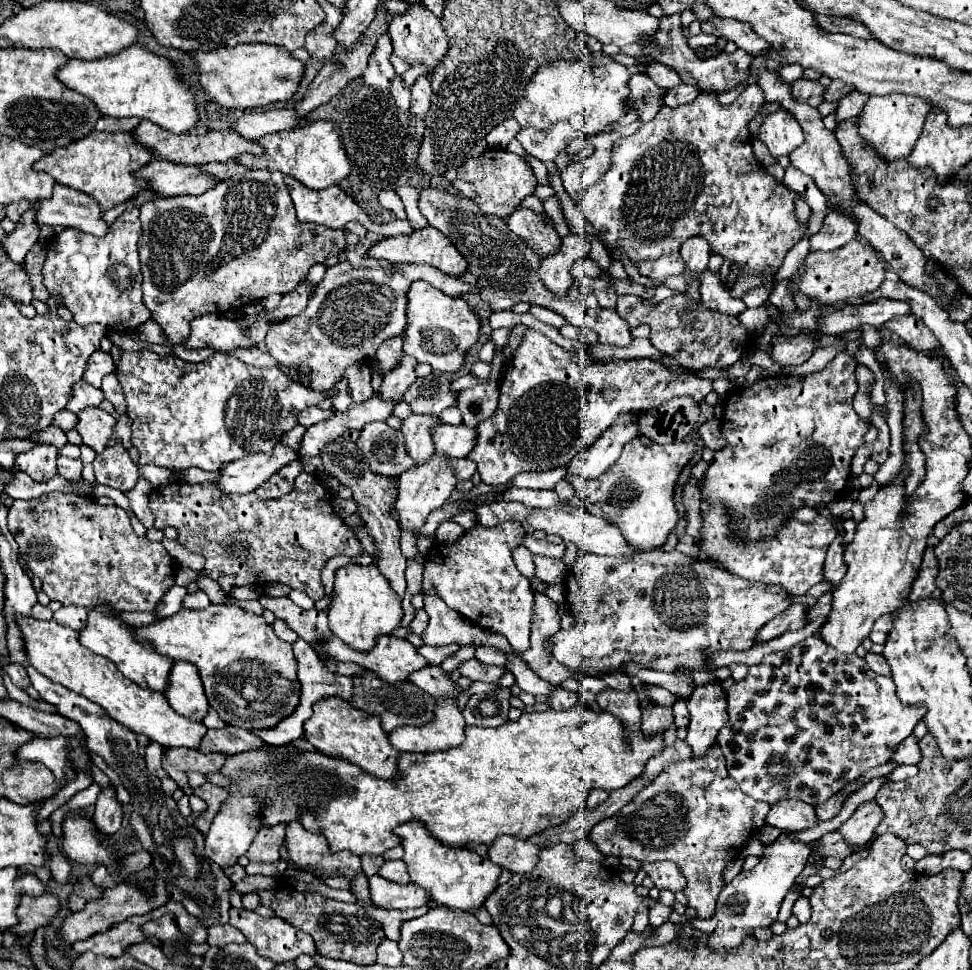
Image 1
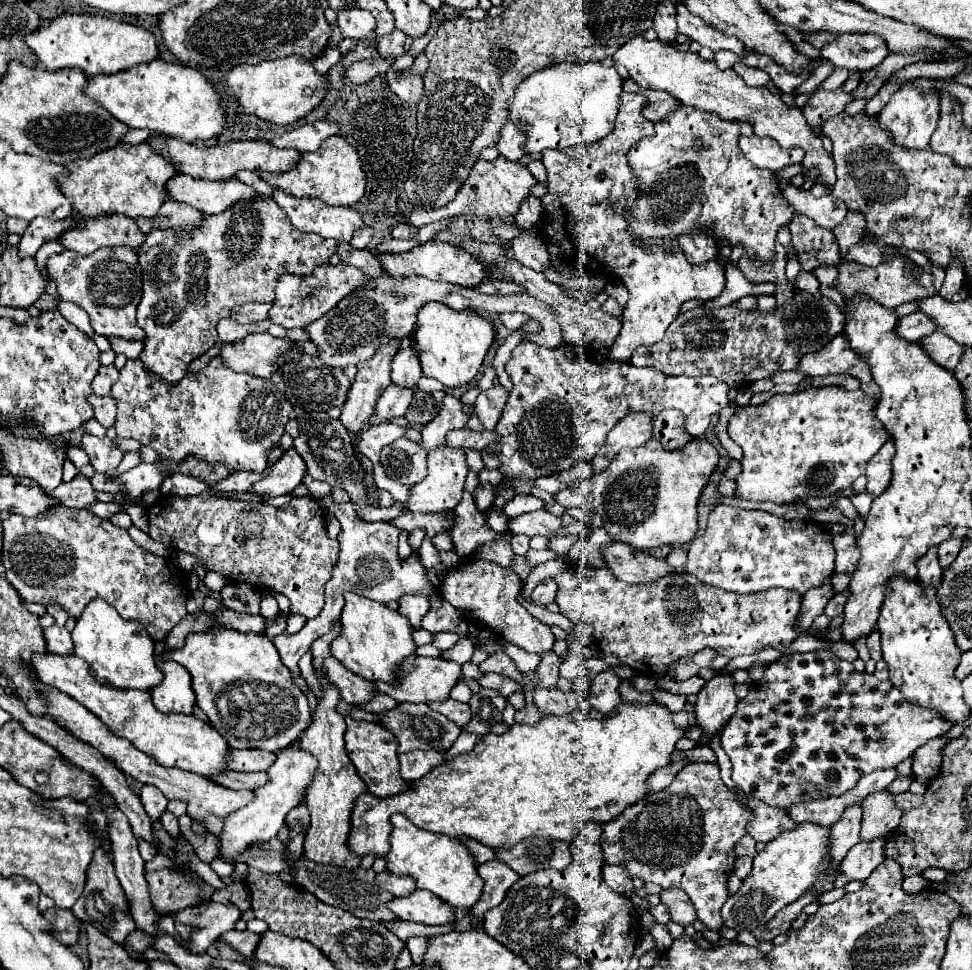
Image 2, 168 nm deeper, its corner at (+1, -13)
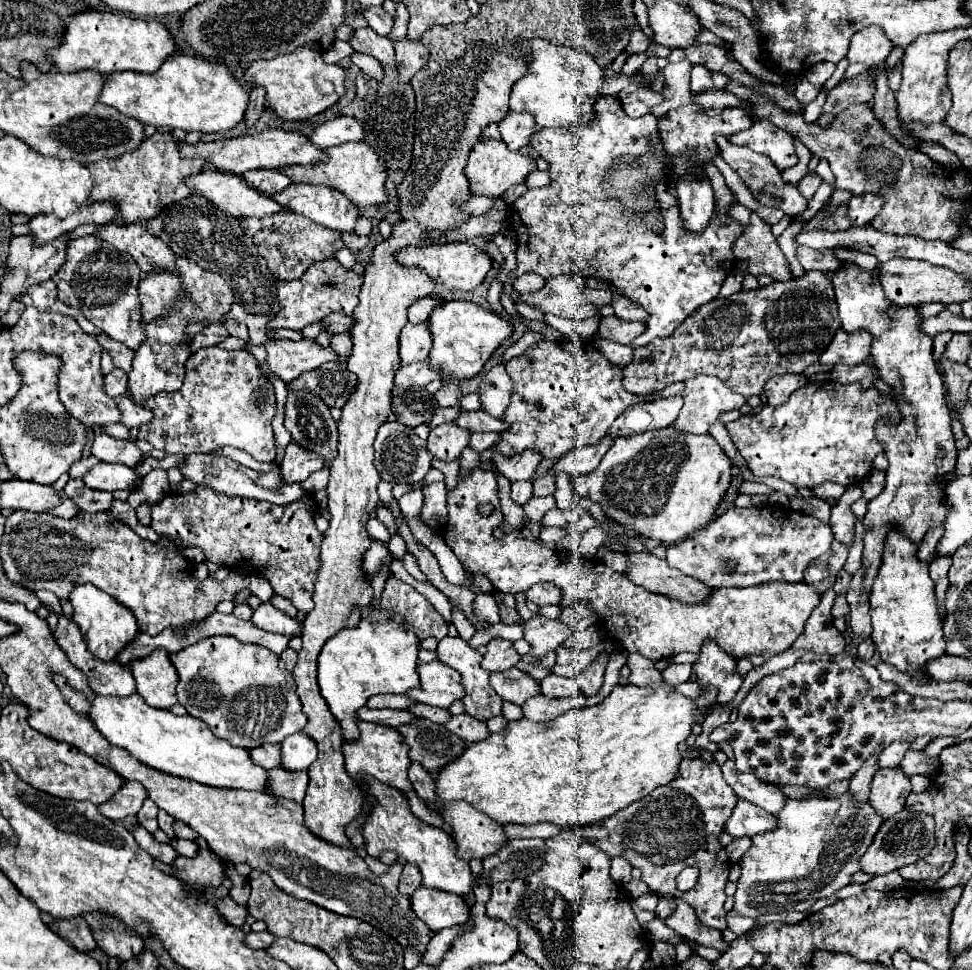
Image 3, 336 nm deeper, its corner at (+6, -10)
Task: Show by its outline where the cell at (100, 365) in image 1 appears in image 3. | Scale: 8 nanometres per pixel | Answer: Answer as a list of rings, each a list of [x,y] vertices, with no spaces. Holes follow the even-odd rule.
[[[114,368],[106,378],[104,378],[104,390],[110,398],[124,396],[128,390],[128,374],[122,372],[120,368]]]

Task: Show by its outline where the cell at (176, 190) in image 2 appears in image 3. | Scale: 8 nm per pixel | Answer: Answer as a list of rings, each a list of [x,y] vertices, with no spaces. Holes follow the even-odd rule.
[[[204,170],[196,176],[190,176],[186,184],[194,194],[206,196],[220,210],[226,210],[238,218],[270,216],[284,210],[272,200],[272,196],[258,192],[238,174]]]

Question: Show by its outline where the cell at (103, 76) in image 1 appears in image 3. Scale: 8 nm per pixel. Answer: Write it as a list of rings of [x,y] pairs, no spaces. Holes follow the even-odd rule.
[[[174,54],[154,74],[114,72],[106,78],[100,94],[104,104],[120,110],[130,118],[156,128],[180,128],[186,132],[226,132],[234,128],[244,118],[248,98],[248,90],[224,64],[190,54]]]

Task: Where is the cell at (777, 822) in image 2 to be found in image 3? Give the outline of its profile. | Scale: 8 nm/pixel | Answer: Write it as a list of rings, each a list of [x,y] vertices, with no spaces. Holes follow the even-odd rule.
[[[740,798],[732,816],[728,818],[728,824],[724,830],[734,838],[740,838],[740,836],[752,838],[756,834],[770,832],[772,828],[776,828],[776,816],[772,816],[766,810],[762,810],[760,806]]]

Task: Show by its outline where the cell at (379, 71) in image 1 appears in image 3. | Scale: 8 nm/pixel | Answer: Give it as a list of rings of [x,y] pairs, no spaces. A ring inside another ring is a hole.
[[[382,6],[366,8],[362,14],[364,14],[368,26],[372,30],[376,30],[380,36],[388,36],[390,34],[390,30],[392,30],[392,16],[388,12],[384,12]]]

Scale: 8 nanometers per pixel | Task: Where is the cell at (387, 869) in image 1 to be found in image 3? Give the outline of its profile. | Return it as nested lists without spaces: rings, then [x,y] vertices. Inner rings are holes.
[[[406,864],[404,872],[402,872],[402,880],[400,880],[398,890],[402,894],[406,894],[406,896],[412,896],[418,886],[422,886],[420,884],[420,870],[414,864]]]

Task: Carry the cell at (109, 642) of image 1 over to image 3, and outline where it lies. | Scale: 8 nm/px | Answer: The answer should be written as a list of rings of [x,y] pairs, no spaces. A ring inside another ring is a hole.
[[[82,584],[82,586],[76,586],[68,600],[72,602],[74,606],[74,622],[80,626],[82,634],[84,634],[84,640],[90,648],[90,652],[104,660],[104,662],[112,662],[114,656],[128,644],[134,640],[134,636],[138,634],[138,626],[136,626],[136,618],[132,616],[132,612],[122,606],[118,600],[114,600],[112,596],[104,594],[102,590],[98,590],[94,584]]]

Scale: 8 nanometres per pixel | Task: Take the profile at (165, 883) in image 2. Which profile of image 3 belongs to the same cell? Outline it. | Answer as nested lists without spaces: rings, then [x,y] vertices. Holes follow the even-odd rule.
[[[200,848],[194,858],[178,856],[172,868],[178,870],[178,880],[192,884],[196,890],[202,890],[204,886],[220,886],[226,878],[224,860],[204,848]]]

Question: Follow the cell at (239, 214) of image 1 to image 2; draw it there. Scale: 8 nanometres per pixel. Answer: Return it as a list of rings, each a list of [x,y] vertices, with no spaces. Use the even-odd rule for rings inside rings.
[[[257,197],[253,203],[235,203],[229,211],[221,215],[205,217],[205,223],[197,231],[177,235],[177,231],[161,231],[153,227],[147,233],[141,249],[141,271],[143,271],[143,297],[139,303],[139,327],[145,329],[145,349],[141,361],[145,367],[177,383],[187,375],[187,363],[203,355],[215,343],[215,325],[219,319],[229,317],[235,305],[243,303],[272,303],[275,299],[277,279],[285,273],[291,275],[311,275],[315,267],[325,265],[335,253],[337,243],[333,239],[321,239],[317,235],[305,235],[293,229],[289,217],[273,201],[273,197]]]

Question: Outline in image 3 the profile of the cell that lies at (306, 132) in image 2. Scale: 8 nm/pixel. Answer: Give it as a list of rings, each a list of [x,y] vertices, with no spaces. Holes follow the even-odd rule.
[[[338,116],[318,126],[308,138],[314,146],[328,148],[328,146],[346,144],[346,142],[364,142],[366,134],[364,134],[364,126],[356,118]]]

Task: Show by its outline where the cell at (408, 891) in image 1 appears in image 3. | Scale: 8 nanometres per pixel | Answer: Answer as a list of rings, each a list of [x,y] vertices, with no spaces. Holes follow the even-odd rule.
[[[420,886],[412,894],[412,910],[434,932],[464,924],[470,914],[470,906],[462,896],[452,896],[450,892],[436,892],[424,886]]]

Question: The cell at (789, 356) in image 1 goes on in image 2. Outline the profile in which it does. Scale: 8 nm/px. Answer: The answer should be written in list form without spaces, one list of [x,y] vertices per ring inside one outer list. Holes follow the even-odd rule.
[[[837,335],[831,343],[827,343],[821,351],[809,353],[801,357],[801,363],[795,371],[801,371],[809,377],[827,377],[833,373],[849,373],[857,377],[861,383],[871,381],[869,367],[865,361],[859,359],[859,355],[851,349],[849,341],[843,335]]]

